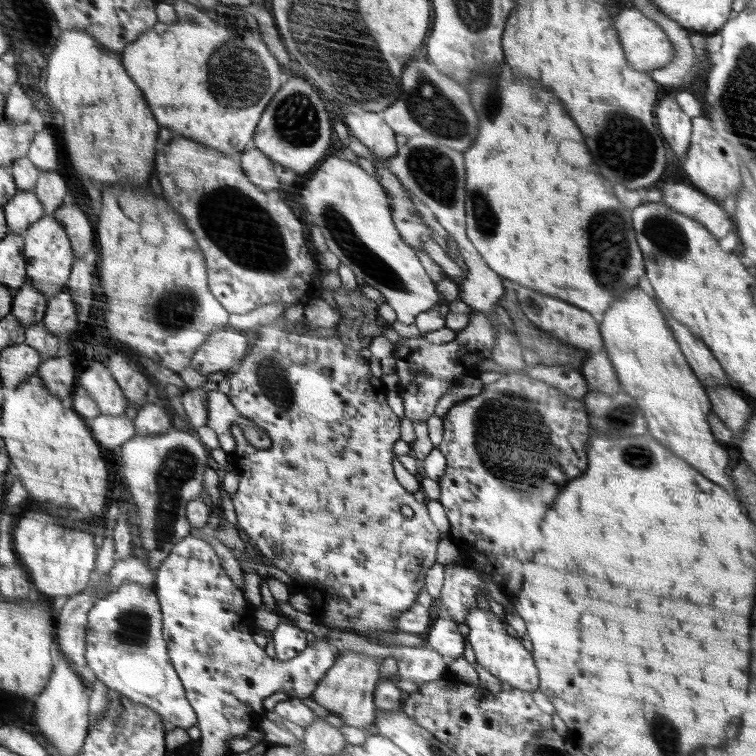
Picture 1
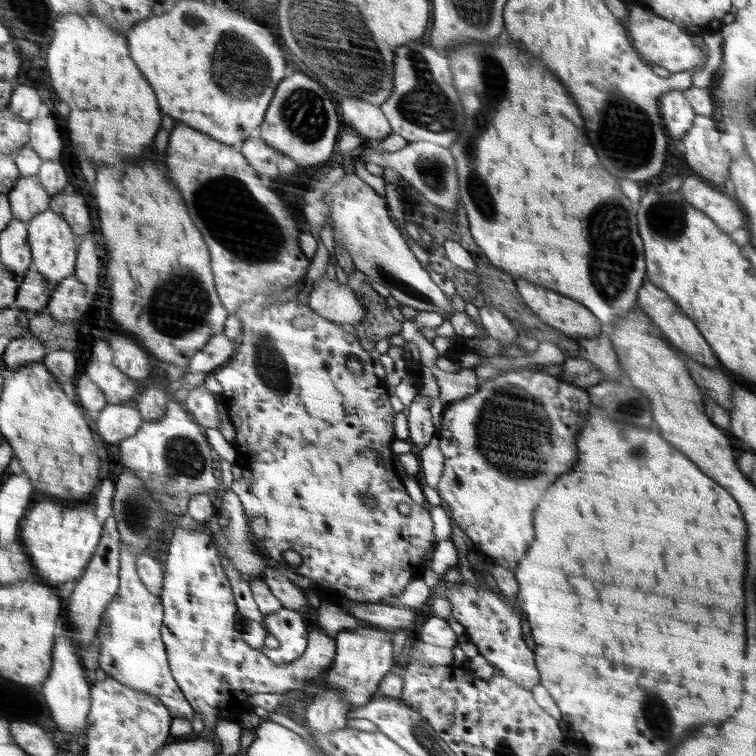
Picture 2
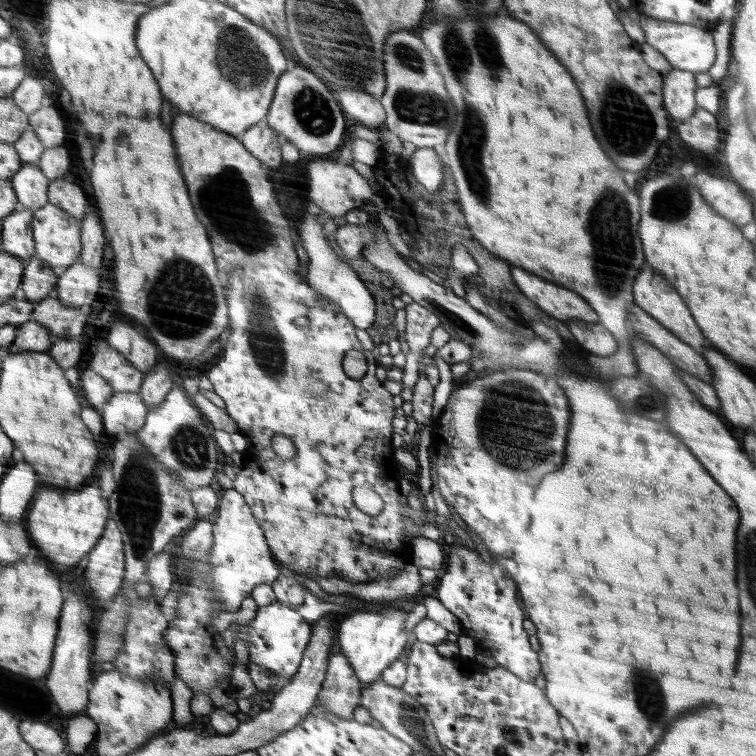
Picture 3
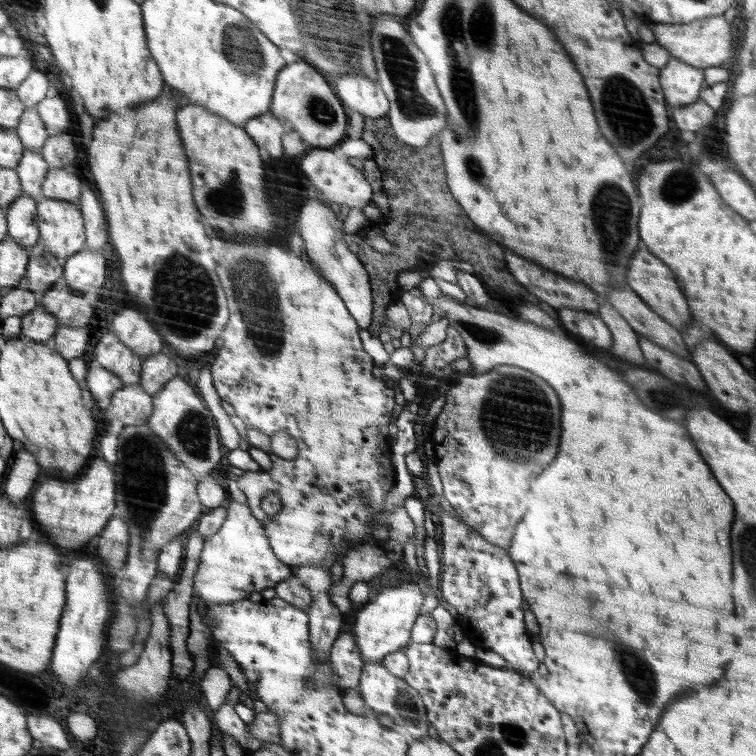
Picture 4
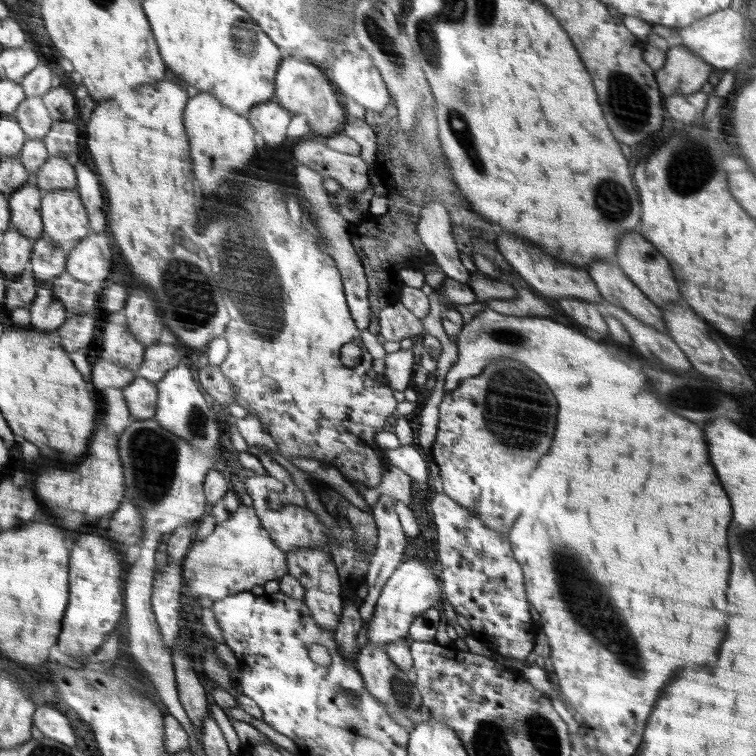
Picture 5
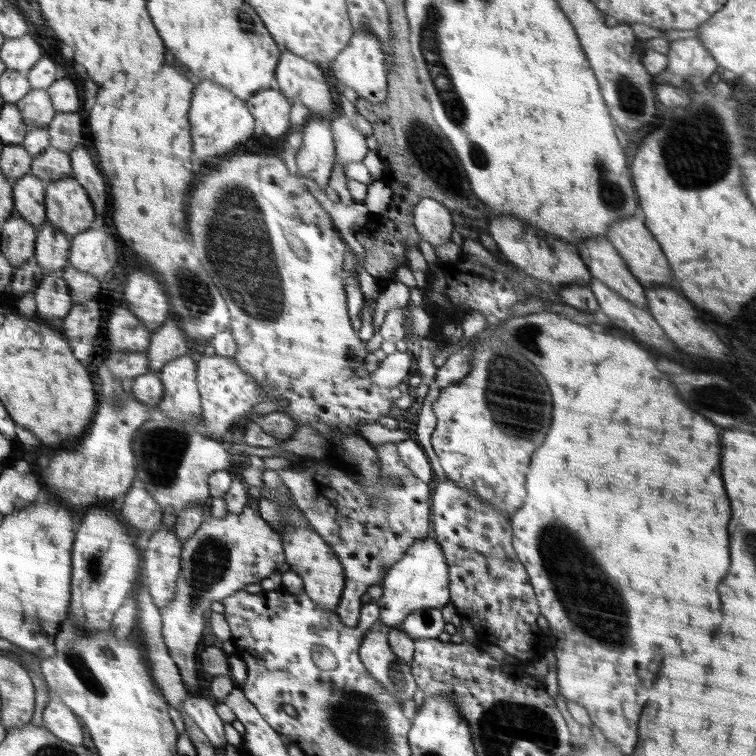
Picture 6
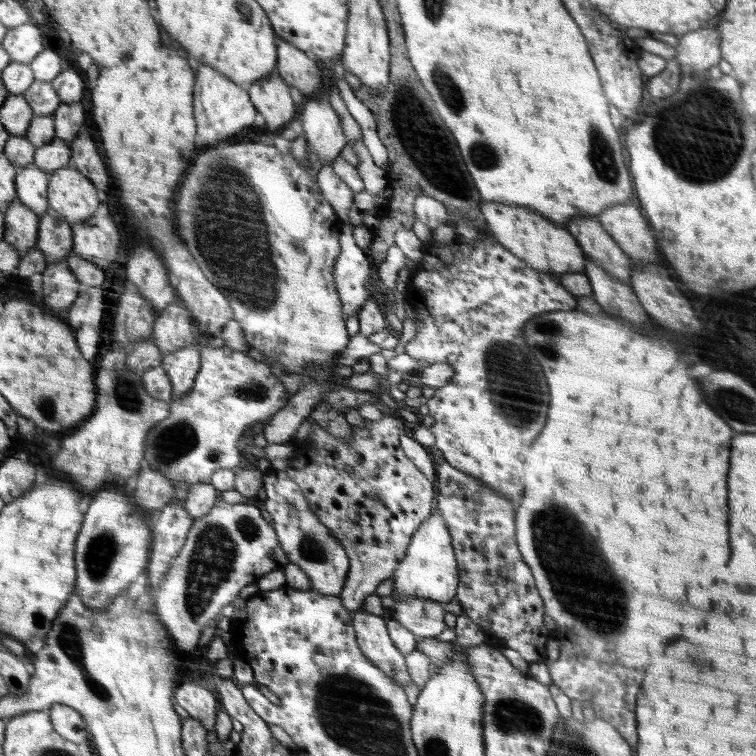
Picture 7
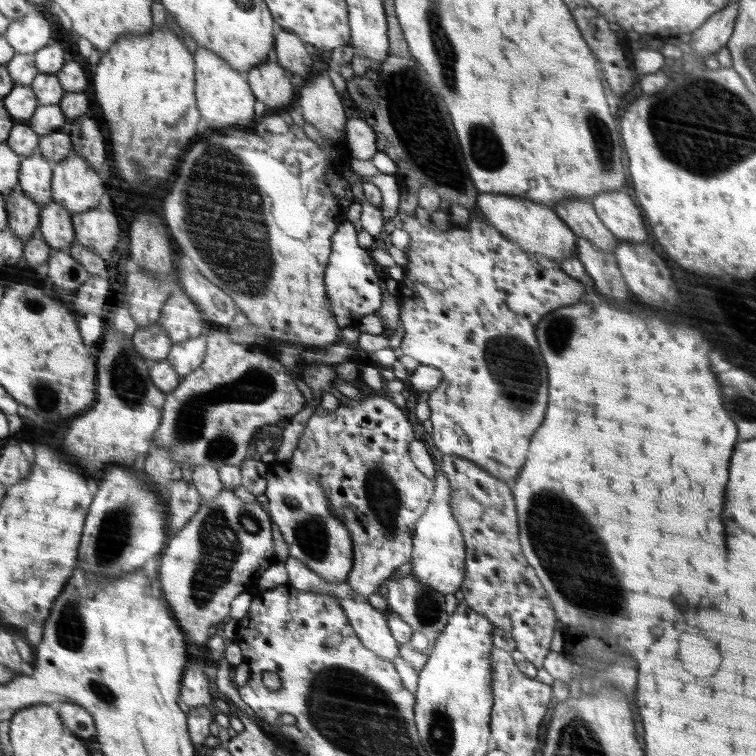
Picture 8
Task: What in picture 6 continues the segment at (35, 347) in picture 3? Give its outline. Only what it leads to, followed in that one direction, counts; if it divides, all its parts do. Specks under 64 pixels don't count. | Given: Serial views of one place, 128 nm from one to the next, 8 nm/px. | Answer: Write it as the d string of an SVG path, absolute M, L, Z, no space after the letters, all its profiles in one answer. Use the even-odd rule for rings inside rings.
M65 269L49 273L35 291L37 318L54 324L74 309L74 297L65 279Z

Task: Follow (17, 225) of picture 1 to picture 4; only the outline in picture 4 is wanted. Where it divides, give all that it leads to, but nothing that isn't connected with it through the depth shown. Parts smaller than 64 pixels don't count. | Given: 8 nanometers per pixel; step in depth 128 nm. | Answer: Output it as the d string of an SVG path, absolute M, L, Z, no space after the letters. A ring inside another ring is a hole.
M26 150L24 159L17 169L22 180L24 193L30 195L38 202L44 200L43 187L51 167L44 157L43 150Z

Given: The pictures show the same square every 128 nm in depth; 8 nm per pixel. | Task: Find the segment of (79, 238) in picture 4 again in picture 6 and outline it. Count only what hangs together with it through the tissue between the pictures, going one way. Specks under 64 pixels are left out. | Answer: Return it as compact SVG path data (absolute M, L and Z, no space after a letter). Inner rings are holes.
M74 176L47 188L47 209L48 221L71 238L90 230L96 218L90 193Z

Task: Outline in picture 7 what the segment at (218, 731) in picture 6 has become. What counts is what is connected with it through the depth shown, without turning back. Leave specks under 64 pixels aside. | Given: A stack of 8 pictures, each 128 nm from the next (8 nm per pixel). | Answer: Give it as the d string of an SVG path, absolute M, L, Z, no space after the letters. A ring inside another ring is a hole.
M184 682L174 693L176 704L182 706L190 718L203 724L206 730L215 730L217 698L208 689L194 682Z

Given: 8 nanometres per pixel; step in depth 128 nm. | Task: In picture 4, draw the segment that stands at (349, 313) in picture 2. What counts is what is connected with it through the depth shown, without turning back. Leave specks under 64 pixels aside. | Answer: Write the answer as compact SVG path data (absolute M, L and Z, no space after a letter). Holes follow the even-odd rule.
M311 197L305 200L304 207L301 208L296 228L304 240L309 262L315 264L321 275L332 284L334 291L338 292L345 301L357 325L367 329L373 319L372 288L366 269L343 239L344 233L340 229L342 223L341 218L336 216L326 202L319 197Z

